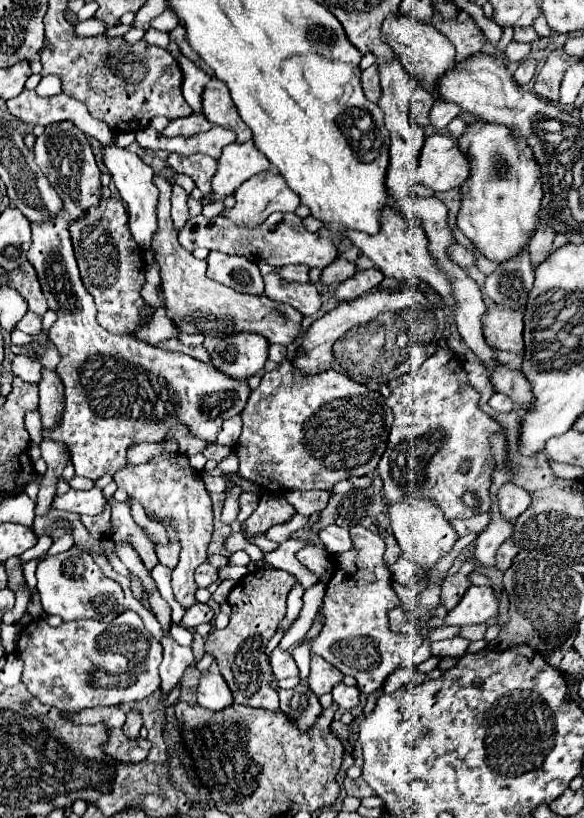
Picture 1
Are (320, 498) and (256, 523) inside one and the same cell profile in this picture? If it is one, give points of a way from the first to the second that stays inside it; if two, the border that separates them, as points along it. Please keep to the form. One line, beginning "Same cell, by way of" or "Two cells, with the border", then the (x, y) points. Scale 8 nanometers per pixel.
Two cells, with the border (282, 493), (283, 496), (288, 500), (288, 503), (291, 503), (294, 506), (295, 514)

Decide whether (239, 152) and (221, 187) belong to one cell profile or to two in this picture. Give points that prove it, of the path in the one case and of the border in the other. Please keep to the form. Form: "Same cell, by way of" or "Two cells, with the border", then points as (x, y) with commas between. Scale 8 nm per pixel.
Same cell, by way of (233, 181)

